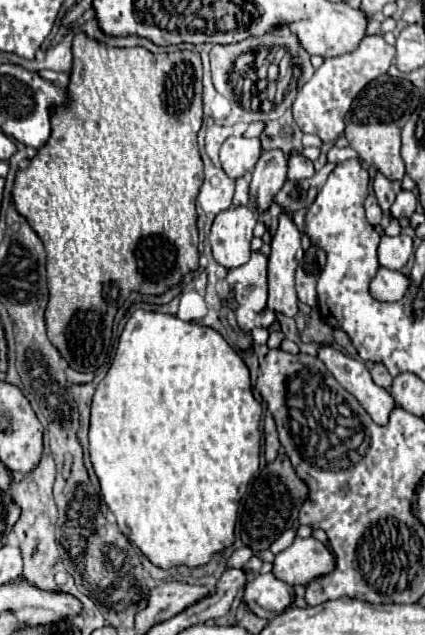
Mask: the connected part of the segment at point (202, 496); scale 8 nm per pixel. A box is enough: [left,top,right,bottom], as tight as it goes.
[89,310,261,570]

